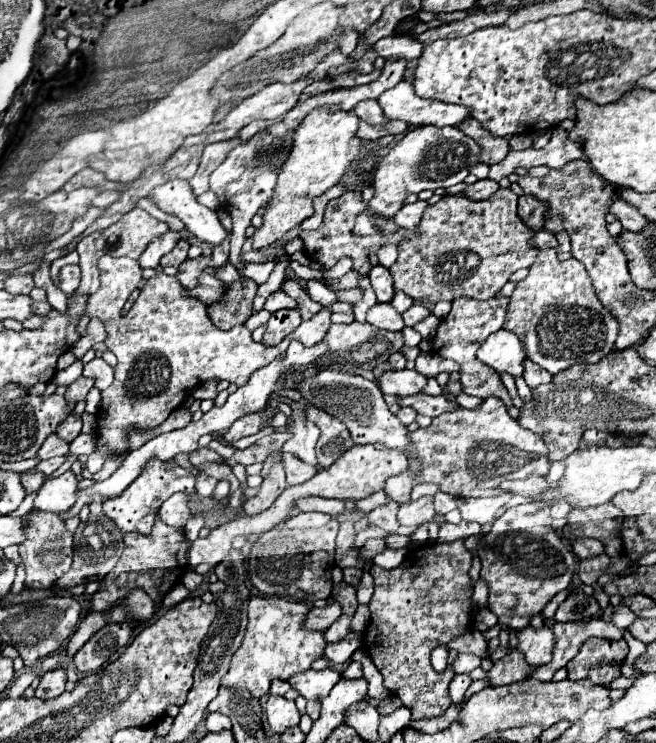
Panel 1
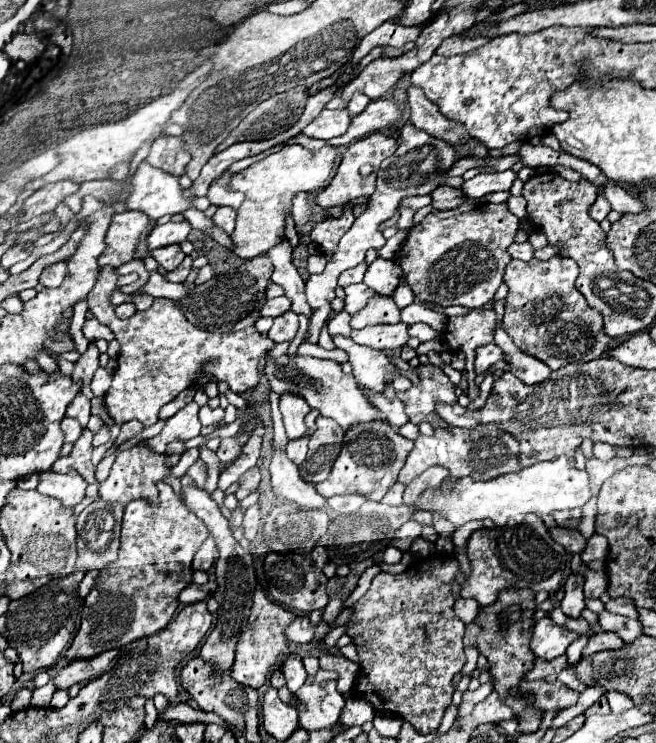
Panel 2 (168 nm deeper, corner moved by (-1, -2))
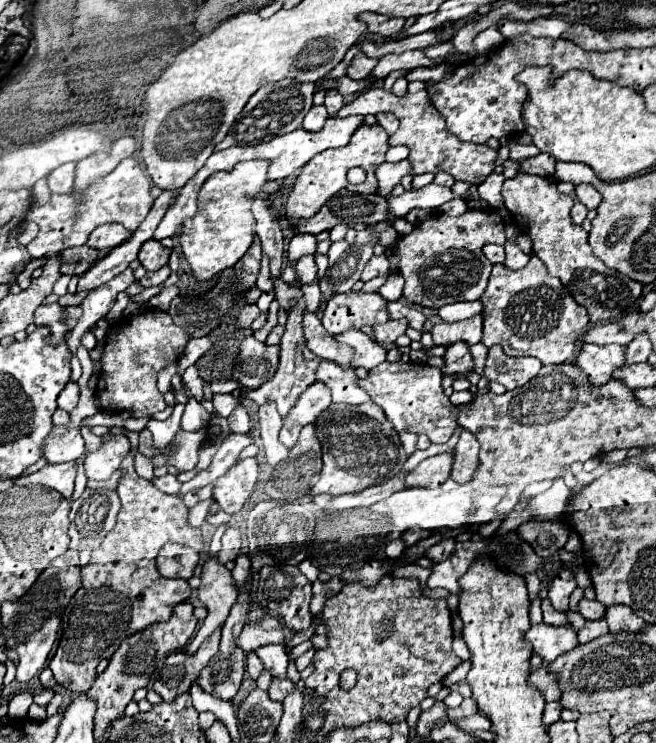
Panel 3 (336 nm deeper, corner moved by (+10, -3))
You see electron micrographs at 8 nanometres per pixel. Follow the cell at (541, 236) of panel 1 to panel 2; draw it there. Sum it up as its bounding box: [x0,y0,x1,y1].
[509,242,533,260]

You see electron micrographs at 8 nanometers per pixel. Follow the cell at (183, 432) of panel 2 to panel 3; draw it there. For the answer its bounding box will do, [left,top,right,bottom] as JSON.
[148,403,184,449]

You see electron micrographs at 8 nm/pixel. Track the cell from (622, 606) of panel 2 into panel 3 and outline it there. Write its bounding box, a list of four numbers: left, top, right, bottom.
[578,599,604,619]

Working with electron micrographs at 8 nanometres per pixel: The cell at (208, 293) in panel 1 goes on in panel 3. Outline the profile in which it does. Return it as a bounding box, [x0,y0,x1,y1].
[66,267,134,353]

